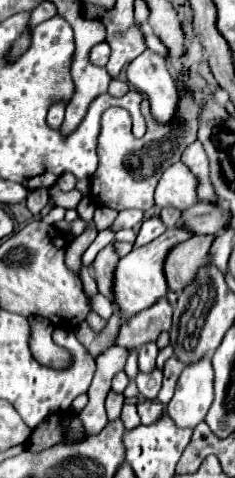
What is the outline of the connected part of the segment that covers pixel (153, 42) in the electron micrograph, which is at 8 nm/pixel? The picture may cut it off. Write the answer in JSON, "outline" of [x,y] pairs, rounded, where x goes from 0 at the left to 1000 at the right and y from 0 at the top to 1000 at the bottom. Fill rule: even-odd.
{"outline":[[[613,52],[613,69],[621,69],[621,94],[626,100],[643,103],[664,111],[681,111],[698,123],[706,123],[706,132],[715,132],[715,140],[723,140],[723,123],[715,123],[715,103],[685,88],[655,69],[647,69],[647,61],[630,56],[630,52]]]}

